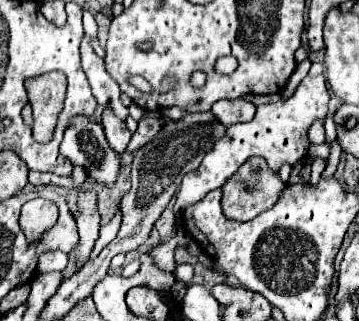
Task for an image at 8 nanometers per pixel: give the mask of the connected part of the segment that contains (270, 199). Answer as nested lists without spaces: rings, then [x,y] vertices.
[[[265,166],[265,172],[251,174],[253,180],[247,180],[247,184],[253,188],[253,192],[225,192],[223,196],[223,212],[231,220],[247,222],[253,216],[261,214],[261,210],[271,208],[277,202],[277,196],[281,194],[281,188],[285,186],[279,176],[273,176],[269,168]]]

